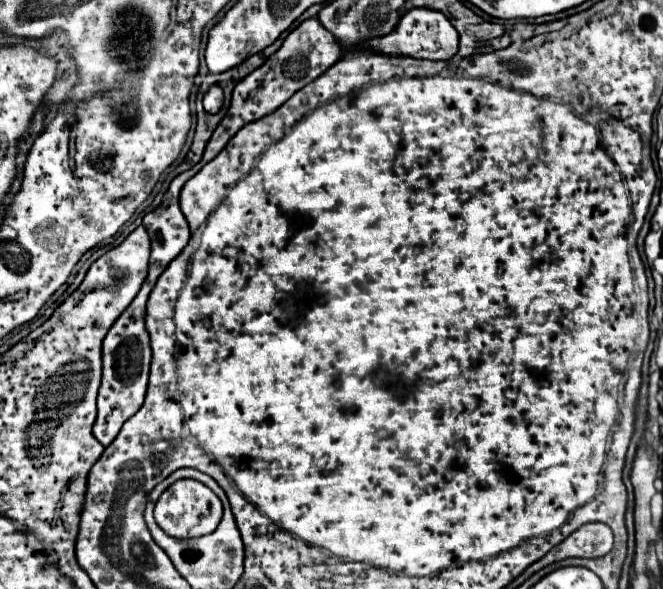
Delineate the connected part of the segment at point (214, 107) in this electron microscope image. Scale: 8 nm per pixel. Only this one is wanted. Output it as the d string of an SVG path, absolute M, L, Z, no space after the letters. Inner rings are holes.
M212 86L204 96L204 108L206 112L214 114L220 110L220 106L222 106L222 90L218 86Z

